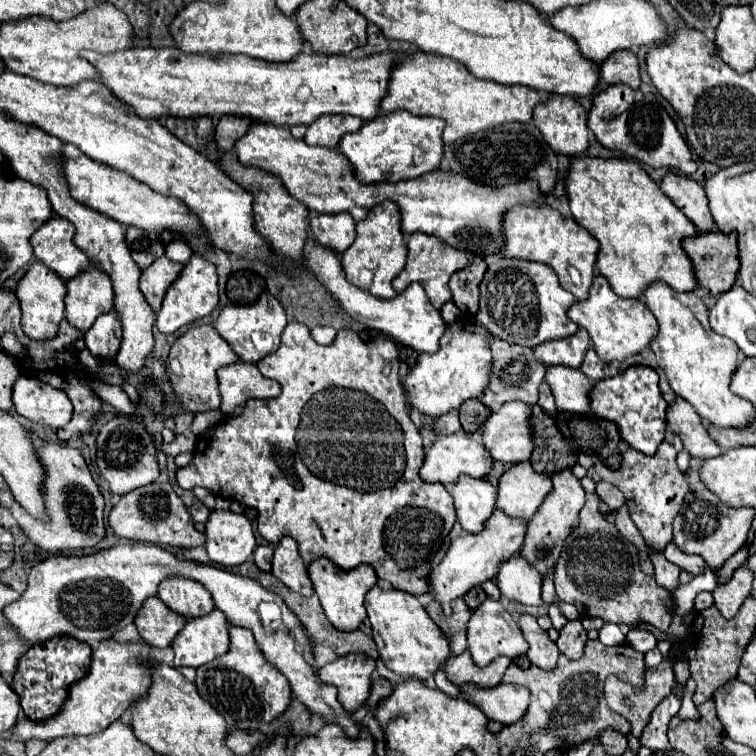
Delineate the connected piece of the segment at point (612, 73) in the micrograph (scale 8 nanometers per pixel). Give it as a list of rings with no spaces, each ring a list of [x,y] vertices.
[[[630,50],[612,52],[600,66],[600,80],[606,84],[628,84],[636,90],[640,86],[636,56]]]

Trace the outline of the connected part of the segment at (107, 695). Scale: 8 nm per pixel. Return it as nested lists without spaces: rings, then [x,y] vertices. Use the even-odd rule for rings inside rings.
[[[104,640],[92,654],[90,672],[74,682],[70,686],[66,702],[60,706],[60,710],[48,718],[48,720],[28,720],[22,718],[12,728],[12,734],[16,740],[28,742],[28,740],[44,740],[50,742],[54,738],[66,738],[66,736],[84,736],[104,730],[108,724],[118,720],[126,708],[144,696],[150,688],[150,672],[144,666],[144,658],[148,658],[148,644],[118,644],[114,640]]]

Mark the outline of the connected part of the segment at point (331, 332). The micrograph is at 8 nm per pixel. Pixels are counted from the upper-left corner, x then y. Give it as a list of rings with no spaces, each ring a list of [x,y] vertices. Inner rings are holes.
[[[324,326],[324,328],[314,328],[314,330],[312,330],[312,338],[314,338],[318,344],[330,344],[330,342],[334,340],[334,336],[336,336],[336,330],[334,330],[334,328],[328,328],[328,326]]]

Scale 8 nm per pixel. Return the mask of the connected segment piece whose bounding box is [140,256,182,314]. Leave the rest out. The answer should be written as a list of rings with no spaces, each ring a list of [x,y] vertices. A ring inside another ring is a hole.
[[[160,256],[160,260],[154,260],[154,264],[150,264],[146,270],[142,270],[140,290],[146,298],[146,302],[150,304],[150,308],[154,310],[154,314],[160,310],[166,288],[176,280],[180,270],[182,270],[182,264],[172,262],[166,256]]]

